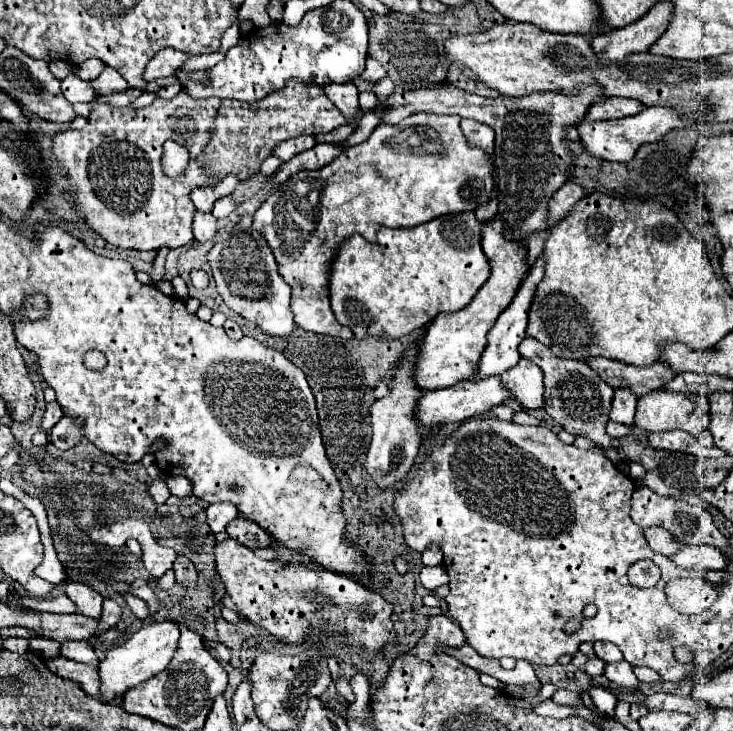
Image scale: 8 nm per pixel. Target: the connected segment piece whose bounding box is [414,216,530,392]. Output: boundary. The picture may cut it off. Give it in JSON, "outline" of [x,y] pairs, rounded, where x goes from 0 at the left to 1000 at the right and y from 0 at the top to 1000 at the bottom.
{"outline":[[[674,295],[668,304],[658,306],[658,342],[668,358],[668,380],[660,394],[647,405],[647,410],[636,419],[636,424],[625,424],[617,430],[600,430],[587,446],[573,473],[573,487],[568,498],[568,525],[576,536],[611,531],[628,520],[636,520],[647,512],[652,492],[663,476],[663,457],[674,446],[674,438],[690,424],[690,416],[707,399],[712,383],[718,380],[720,364],[720,339],[715,328],[696,328],[688,323],[690,306],[682,295]]]}

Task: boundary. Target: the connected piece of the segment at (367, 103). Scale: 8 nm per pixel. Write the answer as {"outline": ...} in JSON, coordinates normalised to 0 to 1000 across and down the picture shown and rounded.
{"outline":[[[491,126],[490,127],[490,142],[491,149],[495,153],[501,153],[512,148],[516,134],[508,126]]]}

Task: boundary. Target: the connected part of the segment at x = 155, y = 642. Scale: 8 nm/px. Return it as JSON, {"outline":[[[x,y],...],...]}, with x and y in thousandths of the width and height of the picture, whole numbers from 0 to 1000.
{"outline":[[[221,851],[221,854],[196,856],[183,870],[169,876],[166,881],[158,881],[156,886],[150,886],[145,892],[145,897],[142,897],[142,903],[136,903],[136,908],[134,908],[139,958],[145,963],[164,966],[166,952],[177,941],[191,938],[194,933],[199,933],[207,925],[213,925],[221,917],[226,917],[226,911],[232,908],[240,886],[243,886],[243,873],[246,873],[243,854],[240,851]]]}

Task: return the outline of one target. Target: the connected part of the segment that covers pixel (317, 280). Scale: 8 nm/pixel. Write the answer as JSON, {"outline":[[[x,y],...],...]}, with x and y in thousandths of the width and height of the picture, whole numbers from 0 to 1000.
{"outline":[[[565,156],[551,161],[543,172],[516,170],[516,175],[502,186],[499,194],[477,200],[453,224],[428,235],[439,246],[439,263],[434,271],[426,265],[426,235],[412,233],[396,241],[379,263],[374,263],[347,293],[347,312],[363,326],[379,358],[379,375],[398,394],[398,430],[401,443],[431,454],[461,462],[480,462],[480,451],[469,449],[456,438],[450,421],[450,369],[461,337],[483,320],[497,323],[502,331],[513,331],[513,317],[518,309],[527,312],[557,312],[576,304],[592,301],[603,293],[638,290],[652,279],[663,279],[671,263],[671,219],[655,202],[641,202],[628,178],[625,159],[600,156]]]}

